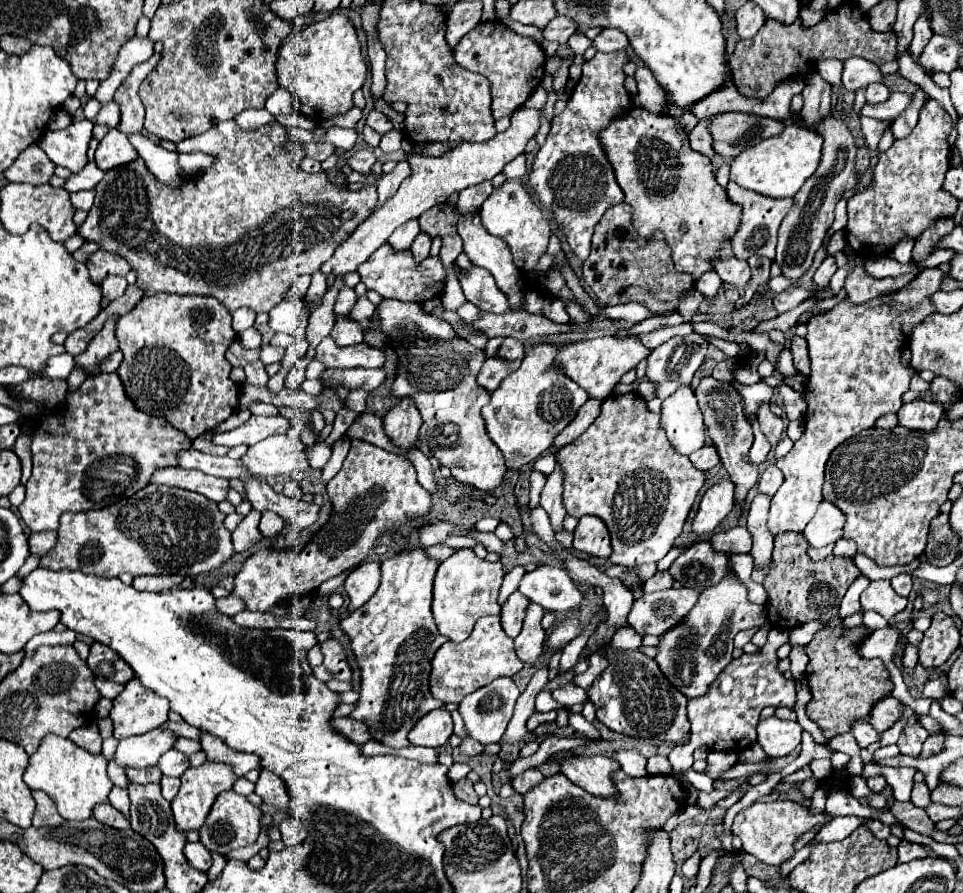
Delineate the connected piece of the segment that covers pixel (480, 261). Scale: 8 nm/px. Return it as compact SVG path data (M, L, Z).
M466 213L466 215L460 215L460 221L458 221L458 235L464 239L464 253L470 257L470 261L478 267L486 267L494 279L496 279L496 285L510 297L510 303L514 307L522 305L524 301L524 291L522 287L518 287L520 283L520 271L518 267L514 265L512 261L512 251L510 247L506 245L506 241L502 237L496 237L496 235L490 235L482 221L480 221L480 215L478 213Z

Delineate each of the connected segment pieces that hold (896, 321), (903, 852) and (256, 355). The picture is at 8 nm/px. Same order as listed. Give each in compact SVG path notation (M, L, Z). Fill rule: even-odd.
M926 269L906 289L866 303L852 303L844 297L830 311L814 315L806 323L812 361L812 373L804 391L808 403L806 431L794 443L792 451L776 461L784 473L784 483L770 505L768 529L772 535L804 531L822 501L824 469L830 453L862 429L874 427L878 417L896 413L902 407L900 397L910 387L912 371L902 367L900 349L908 341L910 327L936 311L928 297L940 289L942 277L944 273L940 269Z
M900 841L898 845L898 861L906 863L906 861L912 861L912 859L918 859L918 857L926 857L928 853L918 845L918 843L910 843L910 841Z
M234 341L228 351L226 351L226 359L234 365L234 367L246 367L248 363L252 363L254 359L260 359L260 349L244 349L238 341Z

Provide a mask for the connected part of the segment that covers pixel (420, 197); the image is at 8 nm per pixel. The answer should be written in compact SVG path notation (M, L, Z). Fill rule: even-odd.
M522 107L512 115L510 127L504 133L498 133L494 139L488 139L484 143L470 143L470 141L460 143L458 147L448 151L444 157L422 157L422 155L410 153L410 157L408 157L408 163L412 167L410 177L406 177L402 181L400 189L374 215L370 215L366 221L362 221L358 225L358 229L334 251L332 259L326 261L320 267L320 271L326 277L328 275L338 277L338 275L356 271L378 249L378 245L388 241L388 237L394 233L396 227L400 227L402 223L406 223L410 219L416 219L426 209L430 209L438 203L444 203L452 193L458 193L470 185L478 185L478 183L502 173L506 163L510 163L514 157L524 153L528 139L536 135L538 127L540 127L538 111Z

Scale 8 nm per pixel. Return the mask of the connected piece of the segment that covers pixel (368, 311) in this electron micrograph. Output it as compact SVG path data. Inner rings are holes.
M358 297L354 309L350 311L350 317L352 317L354 321L358 321L360 327L368 327L370 319L374 317L374 311L376 311L376 307L374 307L366 297Z

